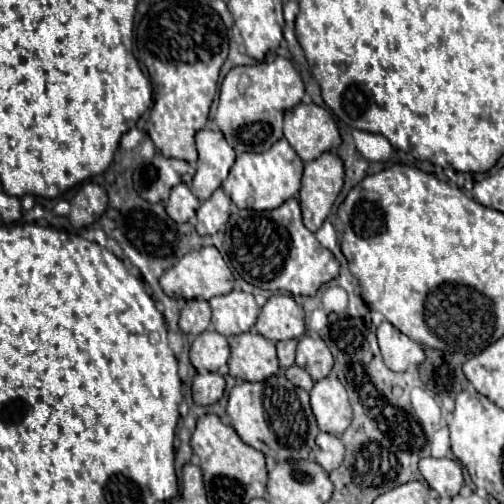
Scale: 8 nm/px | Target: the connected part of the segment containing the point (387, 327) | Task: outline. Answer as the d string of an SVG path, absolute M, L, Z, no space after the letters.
M382 322L378 328L378 344L386 366L394 372L406 372L408 366L424 362L424 348L394 328L390 322Z

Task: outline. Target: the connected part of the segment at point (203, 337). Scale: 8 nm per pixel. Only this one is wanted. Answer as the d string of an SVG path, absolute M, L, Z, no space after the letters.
M206 330L196 336L194 344L190 346L190 362L196 370L218 372L230 358L230 346L222 334L214 330Z

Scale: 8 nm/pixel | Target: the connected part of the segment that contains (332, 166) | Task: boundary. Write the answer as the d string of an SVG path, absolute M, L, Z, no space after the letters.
M324 152L320 158L304 166L300 206L304 216L304 226L316 232L324 220L330 216L330 208L342 190L344 166L338 154Z

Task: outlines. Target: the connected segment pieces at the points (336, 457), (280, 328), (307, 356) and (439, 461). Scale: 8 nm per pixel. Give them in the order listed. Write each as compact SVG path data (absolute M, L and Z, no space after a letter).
M320 432L316 438L316 448L314 448L314 460L326 470L332 472L336 470L342 460L344 460L344 444L340 442L338 436Z
M276 294L262 306L254 330L272 342L290 338L298 340L306 330L304 310L294 302L292 296Z
M306 336L298 342L296 364L302 366L304 370L308 370L312 380L318 382L330 374L330 370L334 366L334 358L322 338Z
M422 458L420 472L440 498L456 496L464 486L464 472L458 460L450 458Z

